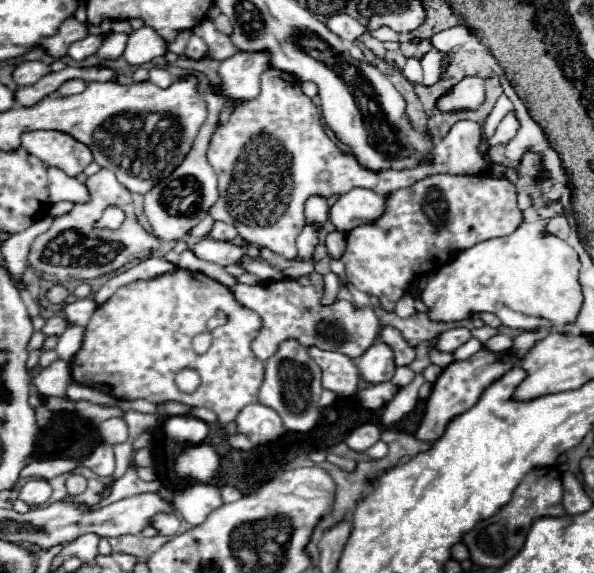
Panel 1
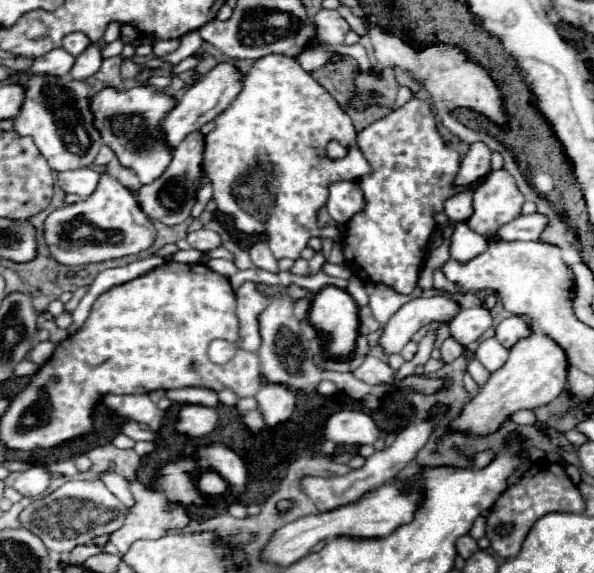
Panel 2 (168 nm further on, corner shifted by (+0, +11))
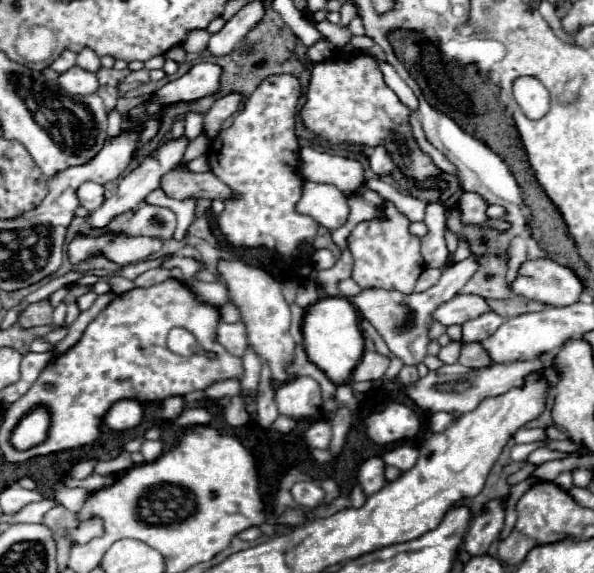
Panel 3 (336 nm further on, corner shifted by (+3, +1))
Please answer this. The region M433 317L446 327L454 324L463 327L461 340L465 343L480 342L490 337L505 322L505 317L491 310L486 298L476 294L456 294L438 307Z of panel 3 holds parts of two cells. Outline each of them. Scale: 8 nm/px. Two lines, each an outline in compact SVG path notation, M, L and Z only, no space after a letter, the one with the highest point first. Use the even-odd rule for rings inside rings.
M456 294L450 301L442 304L434 312L434 320L441 325L462 325L470 319L479 317L483 313L490 312L489 302L486 298L476 294Z
M490 310L490 312L483 313L483 315L470 319L461 325L463 327L461 340L465 343L480 342L482 339L490 337L504 322L505 317Z

